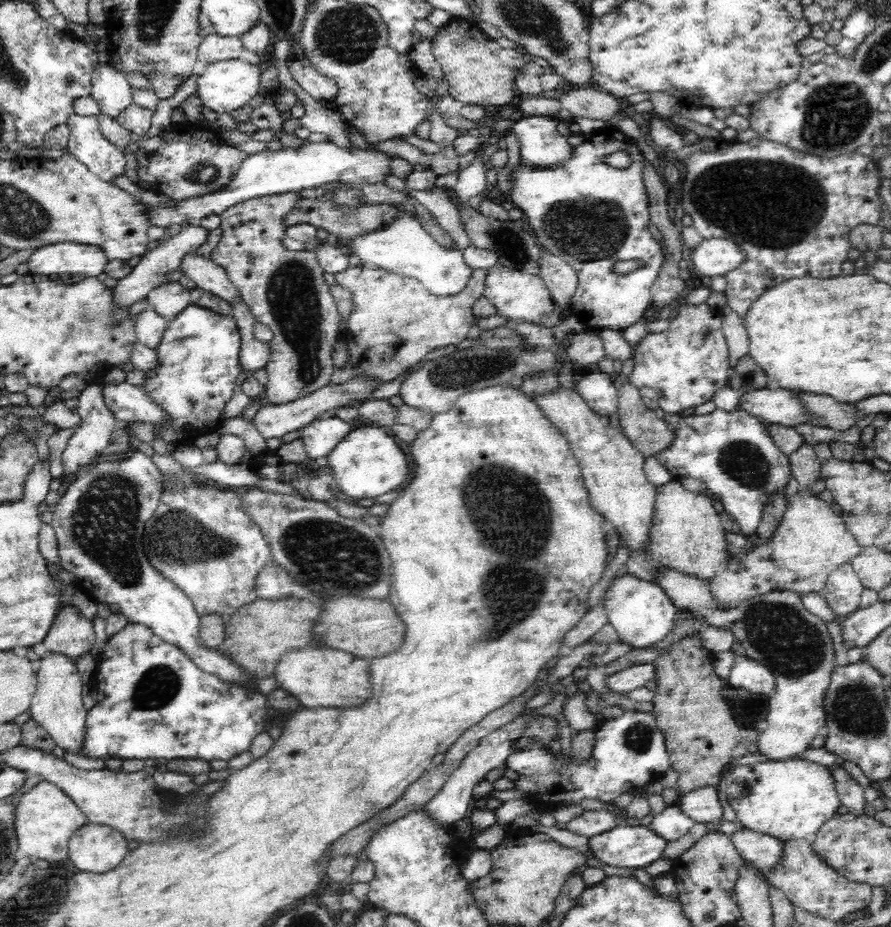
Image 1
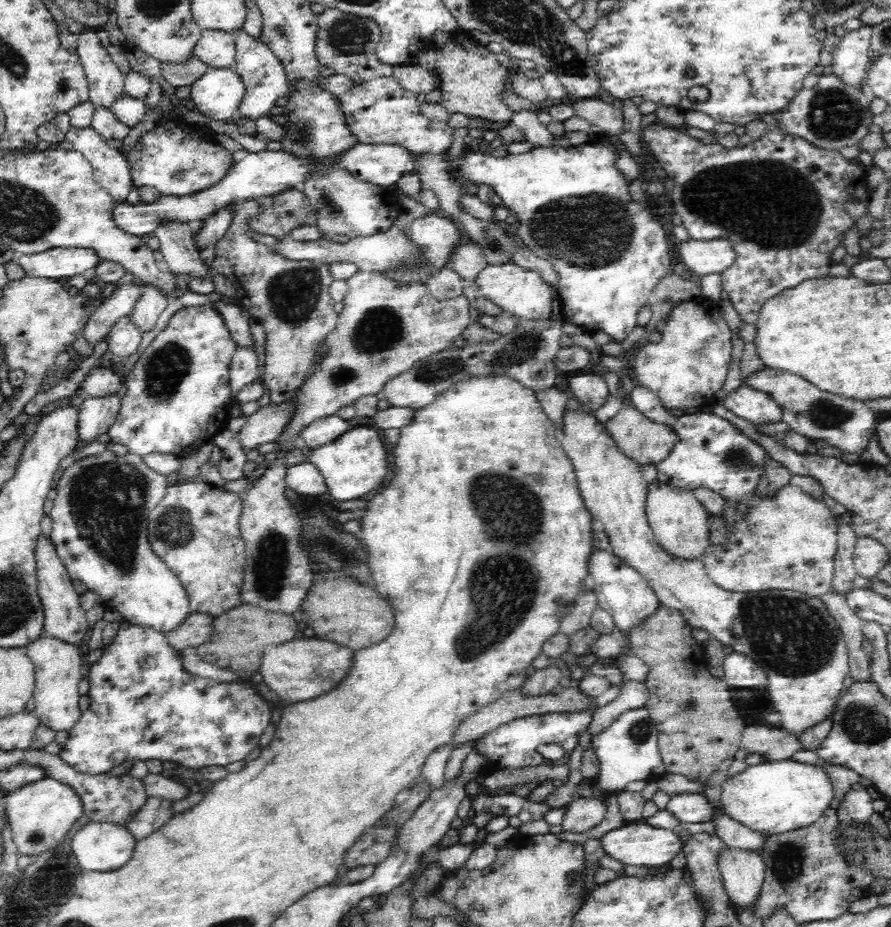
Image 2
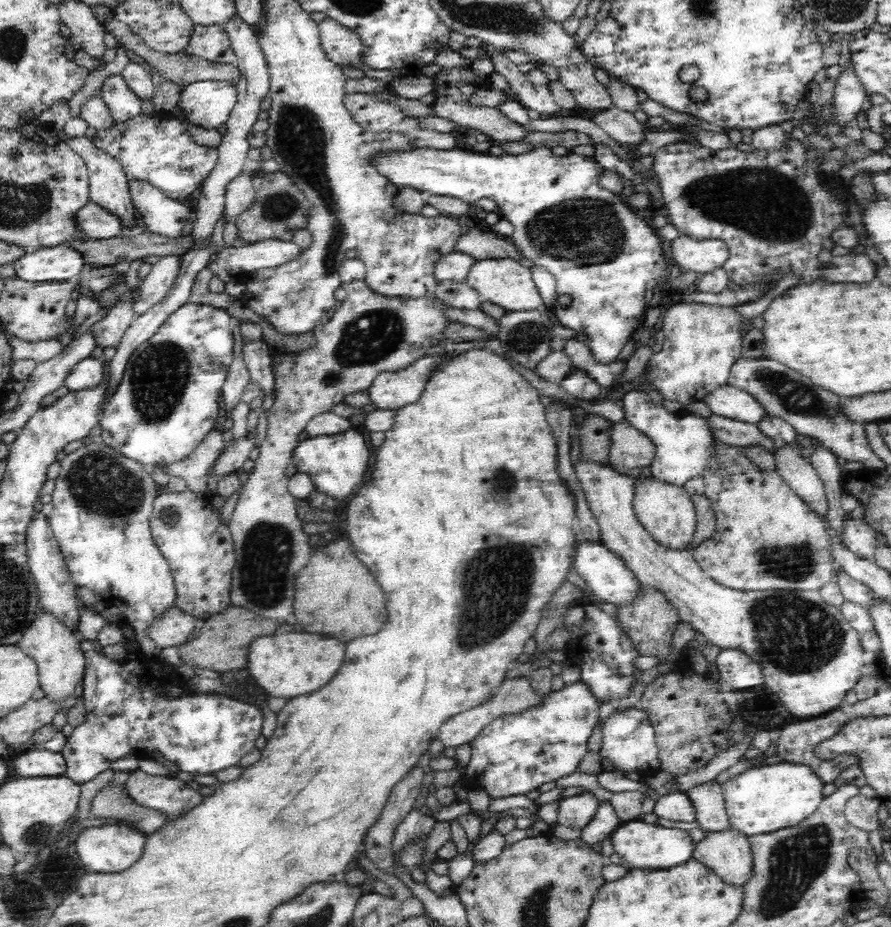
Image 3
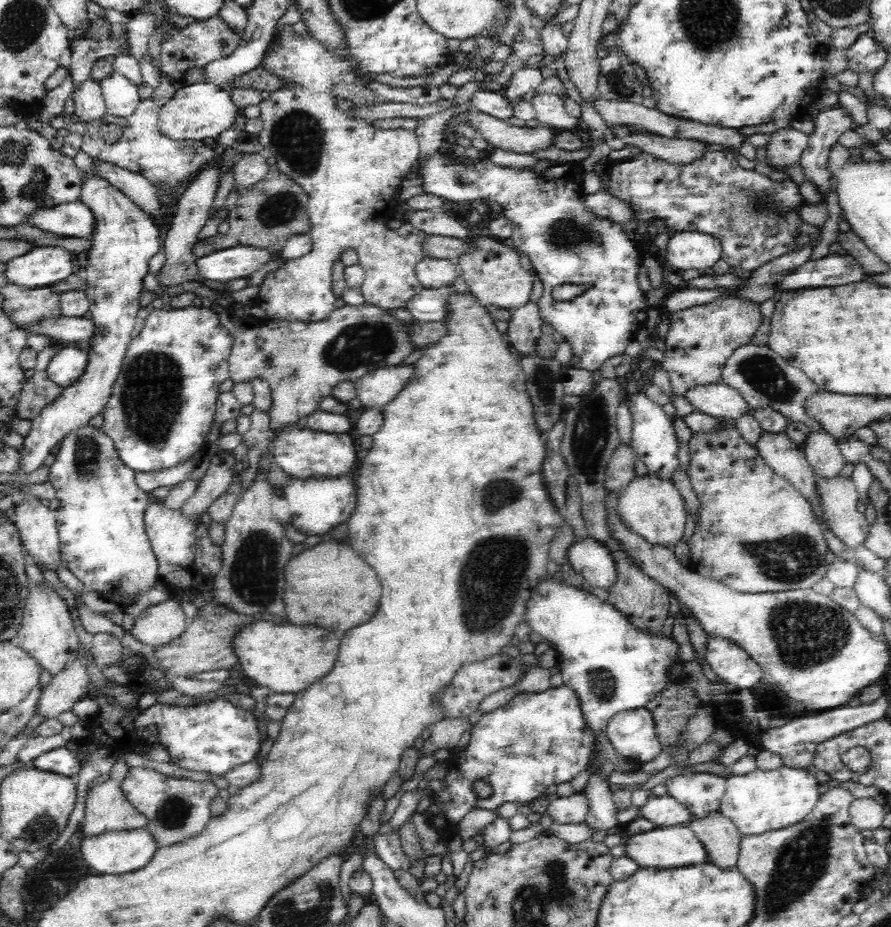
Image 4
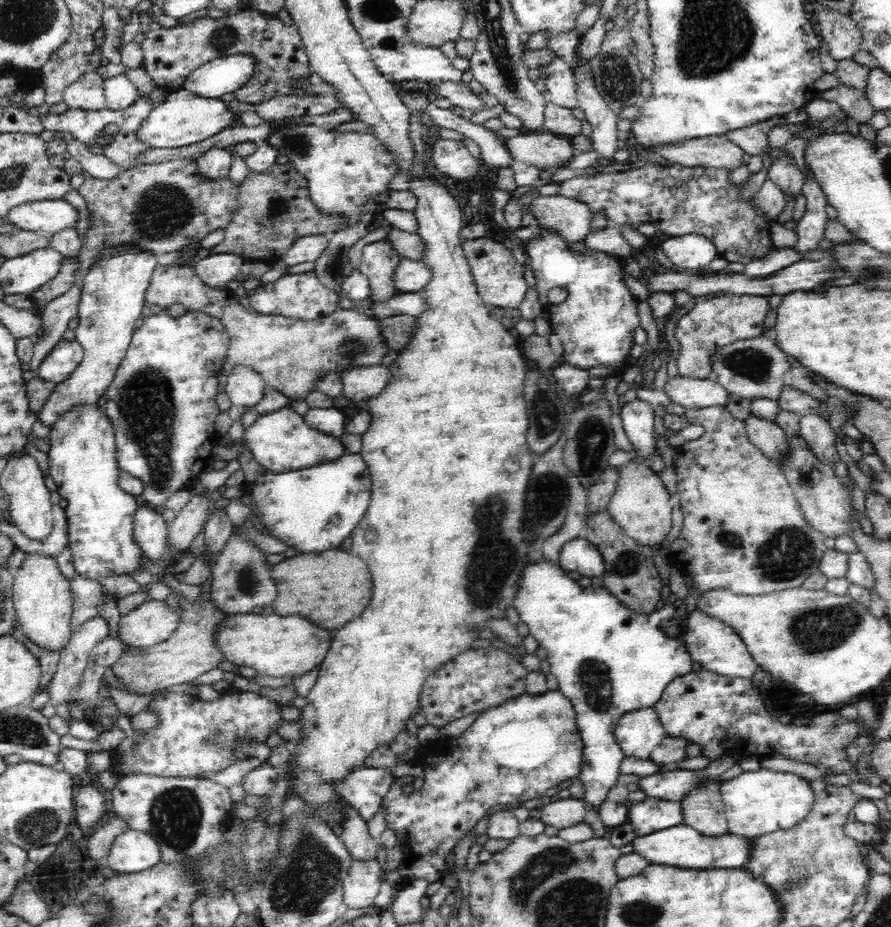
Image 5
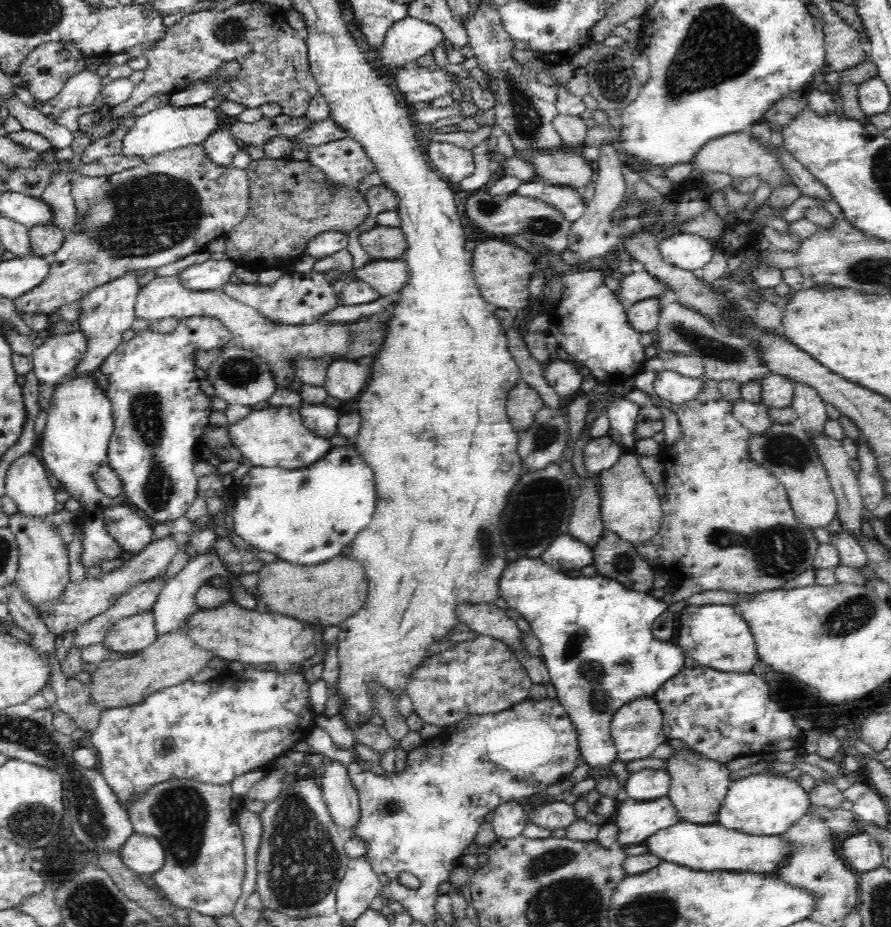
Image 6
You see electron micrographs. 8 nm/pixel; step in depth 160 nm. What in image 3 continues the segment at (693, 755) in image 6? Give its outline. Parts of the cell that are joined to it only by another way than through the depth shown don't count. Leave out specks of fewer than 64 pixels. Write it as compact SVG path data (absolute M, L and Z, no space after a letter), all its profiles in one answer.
M733 827L706 832L692 855L727 884L742 887L752 872L752 848L748 837Z

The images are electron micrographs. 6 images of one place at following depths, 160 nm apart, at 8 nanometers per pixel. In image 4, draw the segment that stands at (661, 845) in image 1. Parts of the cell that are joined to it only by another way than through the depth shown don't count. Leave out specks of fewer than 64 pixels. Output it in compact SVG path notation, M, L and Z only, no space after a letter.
M686 824L656 828L648 832L626 836L623 844L626 845L626 856L632 858L641 868L672 869L711 863L708 850Z

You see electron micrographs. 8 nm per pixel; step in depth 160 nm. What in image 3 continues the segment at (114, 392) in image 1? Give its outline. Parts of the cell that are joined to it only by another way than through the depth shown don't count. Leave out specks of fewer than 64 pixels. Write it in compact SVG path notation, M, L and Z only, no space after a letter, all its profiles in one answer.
M82 358L68 371L63 386L68 388L68 391L86 390L86 388L97 386L104 378L105 367L102 359Z

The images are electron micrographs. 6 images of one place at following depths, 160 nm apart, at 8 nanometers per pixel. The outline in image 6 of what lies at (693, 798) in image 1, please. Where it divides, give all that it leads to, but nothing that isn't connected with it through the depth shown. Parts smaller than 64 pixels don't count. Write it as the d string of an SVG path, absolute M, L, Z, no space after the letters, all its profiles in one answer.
M668 796L652 800L634 799L618 802L611 823L618 828L614 845L620 849L645 845L660 830L680 822L676 808Z

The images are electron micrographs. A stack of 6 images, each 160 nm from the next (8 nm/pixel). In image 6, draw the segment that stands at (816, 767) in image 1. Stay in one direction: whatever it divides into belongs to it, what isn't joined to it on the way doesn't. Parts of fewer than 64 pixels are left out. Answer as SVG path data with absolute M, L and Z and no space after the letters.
M767 773L752 774L733 780L718 810L717 822L727 830L750 835L784 835L800 818L807 815L811 801L798 781Z

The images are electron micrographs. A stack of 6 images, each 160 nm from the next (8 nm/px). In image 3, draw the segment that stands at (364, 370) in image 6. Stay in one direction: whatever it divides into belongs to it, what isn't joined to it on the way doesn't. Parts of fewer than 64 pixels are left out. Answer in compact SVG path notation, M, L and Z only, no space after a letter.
M424 356L397 371L384 371L373 379L367 390L369 402L378 409L395 410L420 398L426 378L441 361L441 356Z

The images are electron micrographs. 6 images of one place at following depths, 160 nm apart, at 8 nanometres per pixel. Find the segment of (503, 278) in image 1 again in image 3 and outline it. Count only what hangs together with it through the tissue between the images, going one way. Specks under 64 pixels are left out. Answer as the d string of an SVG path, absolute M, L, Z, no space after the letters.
M514 257L475 259L470 266L465 283L479 294L482 302L500 305L507 311L531 311L543 304L532 279L530 267L524 266Z

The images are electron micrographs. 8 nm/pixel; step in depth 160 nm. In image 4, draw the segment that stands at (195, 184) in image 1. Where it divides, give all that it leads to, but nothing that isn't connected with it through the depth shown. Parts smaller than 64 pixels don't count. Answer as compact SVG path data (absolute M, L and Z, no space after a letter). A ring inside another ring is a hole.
M150 98L142 99L136 110L126 117L116 117L106 113L101 121L92 120L86 122L86 132L81 142L81 150L86 155L94 159L100 159L112 163L113 165L125 168L126 170L140 173L152 184L156 181L164 186L176 186L177 183L188 183L195 175L195 172L207 162L217 158L220 149L210 148L201 145L200 141L180 141L174 142L164 138L157 129L158 111L160 105ZM112 123L122 129L122 135L118 141L108 143L100 139L99 127Z

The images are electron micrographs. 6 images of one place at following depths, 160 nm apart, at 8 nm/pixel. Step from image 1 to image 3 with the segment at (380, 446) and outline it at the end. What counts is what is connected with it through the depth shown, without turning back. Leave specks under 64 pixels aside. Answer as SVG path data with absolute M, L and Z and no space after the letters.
M350 428L340 434L316 435L299 440L292 452L291 462L300 474L312 479L317 491L348 500L364 480L370 466L370 456L364 435Z

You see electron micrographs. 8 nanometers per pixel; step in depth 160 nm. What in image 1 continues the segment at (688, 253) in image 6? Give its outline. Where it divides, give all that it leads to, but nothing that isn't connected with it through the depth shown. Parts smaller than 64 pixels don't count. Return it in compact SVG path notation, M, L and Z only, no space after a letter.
M704 239L696 248L692 249L694 268L702 276L725 276L727 272L741 268L744 257L745 252L730 239Z

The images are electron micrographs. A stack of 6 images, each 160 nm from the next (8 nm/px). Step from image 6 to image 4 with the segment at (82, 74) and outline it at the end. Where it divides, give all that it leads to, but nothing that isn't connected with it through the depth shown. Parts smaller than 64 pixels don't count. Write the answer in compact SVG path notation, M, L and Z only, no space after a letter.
M91 76L73 88L71 97L74 98L77 117L84 122L101 121L107 113L100 82Z

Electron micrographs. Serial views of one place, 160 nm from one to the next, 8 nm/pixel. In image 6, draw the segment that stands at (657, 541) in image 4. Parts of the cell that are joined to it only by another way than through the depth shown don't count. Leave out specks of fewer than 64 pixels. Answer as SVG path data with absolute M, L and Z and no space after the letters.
M624 451L614 466L591 476L595 477L597 483L601 521L605 530L617 534L634 546L656 534L661 519L660 495L646 476L638 457Z

